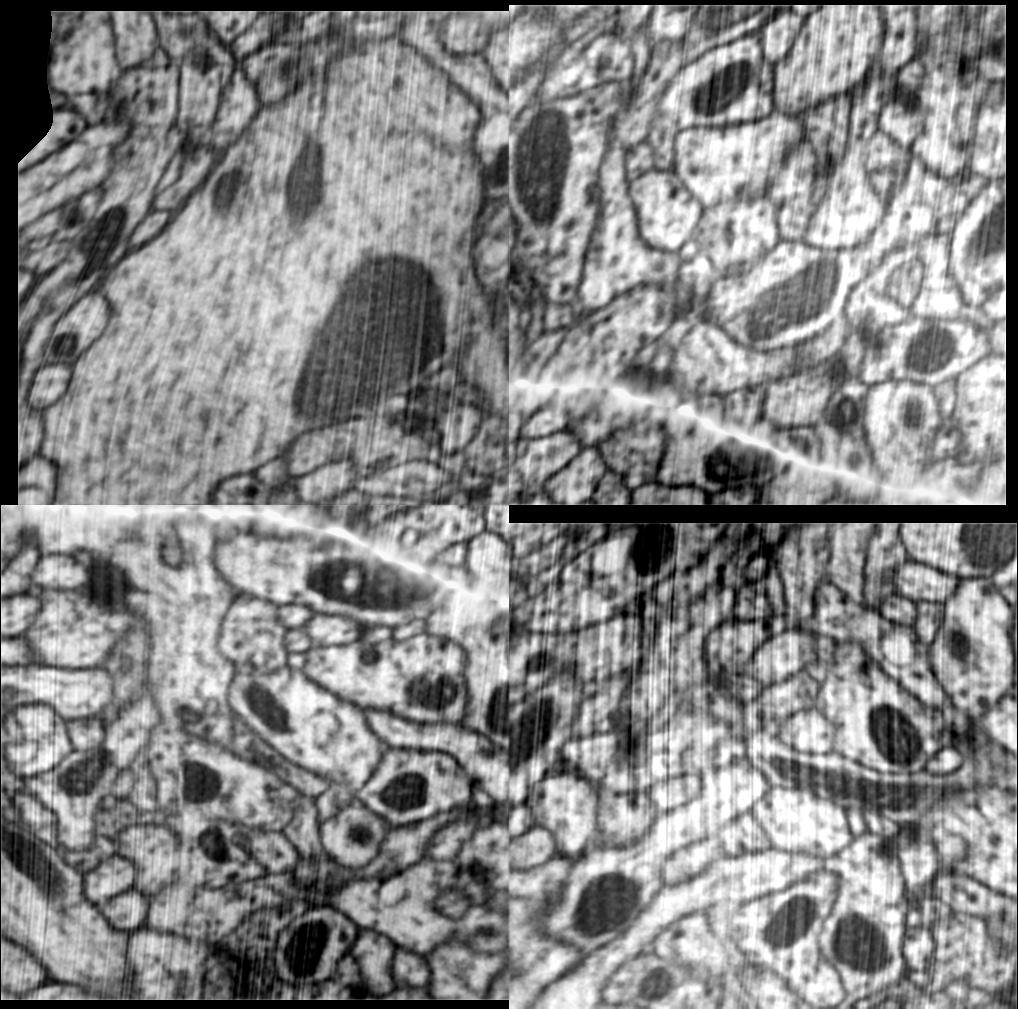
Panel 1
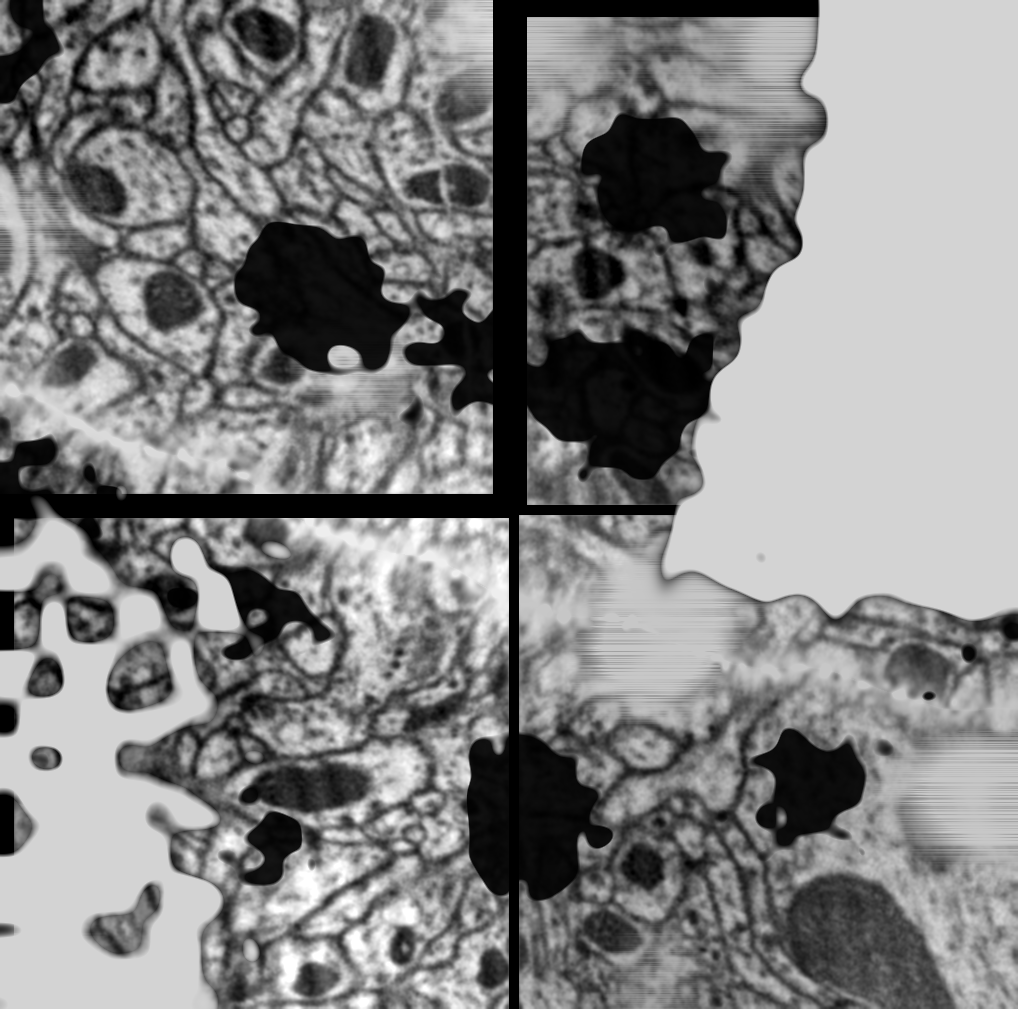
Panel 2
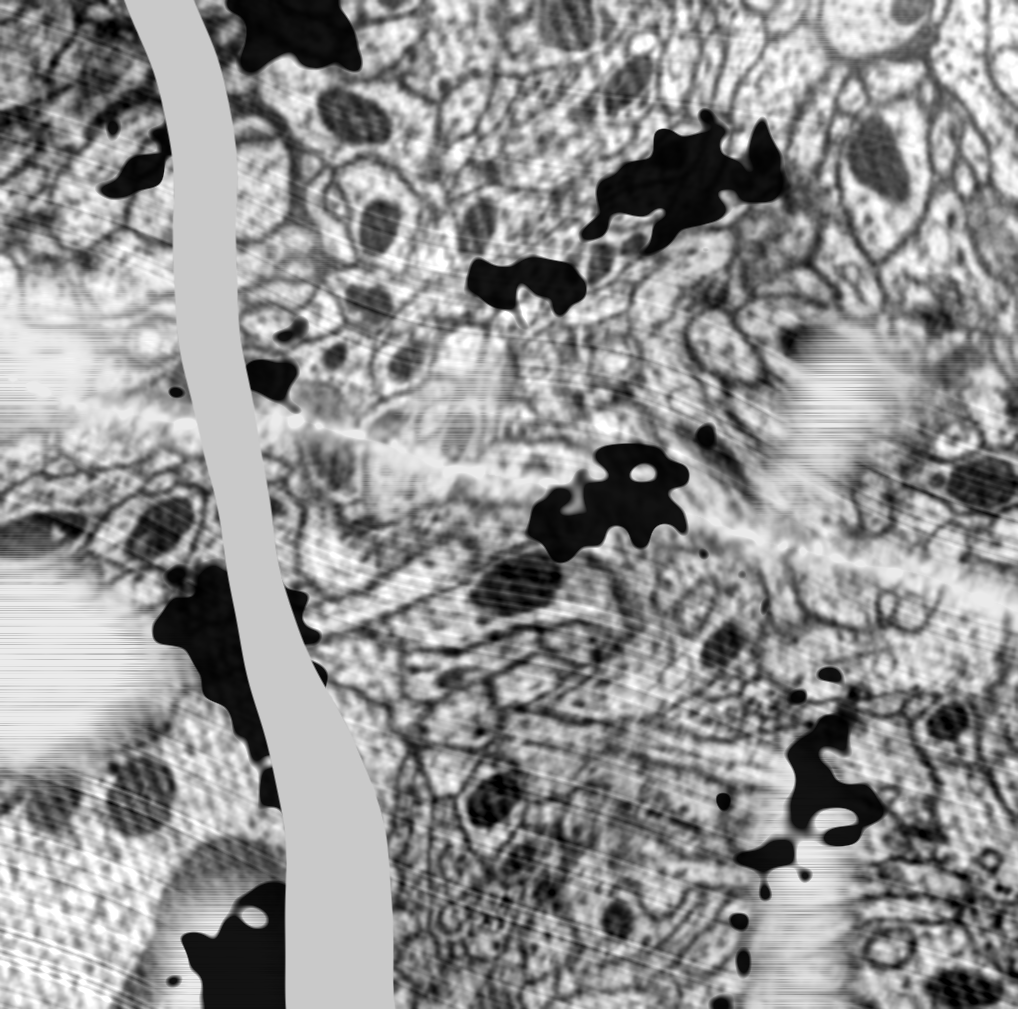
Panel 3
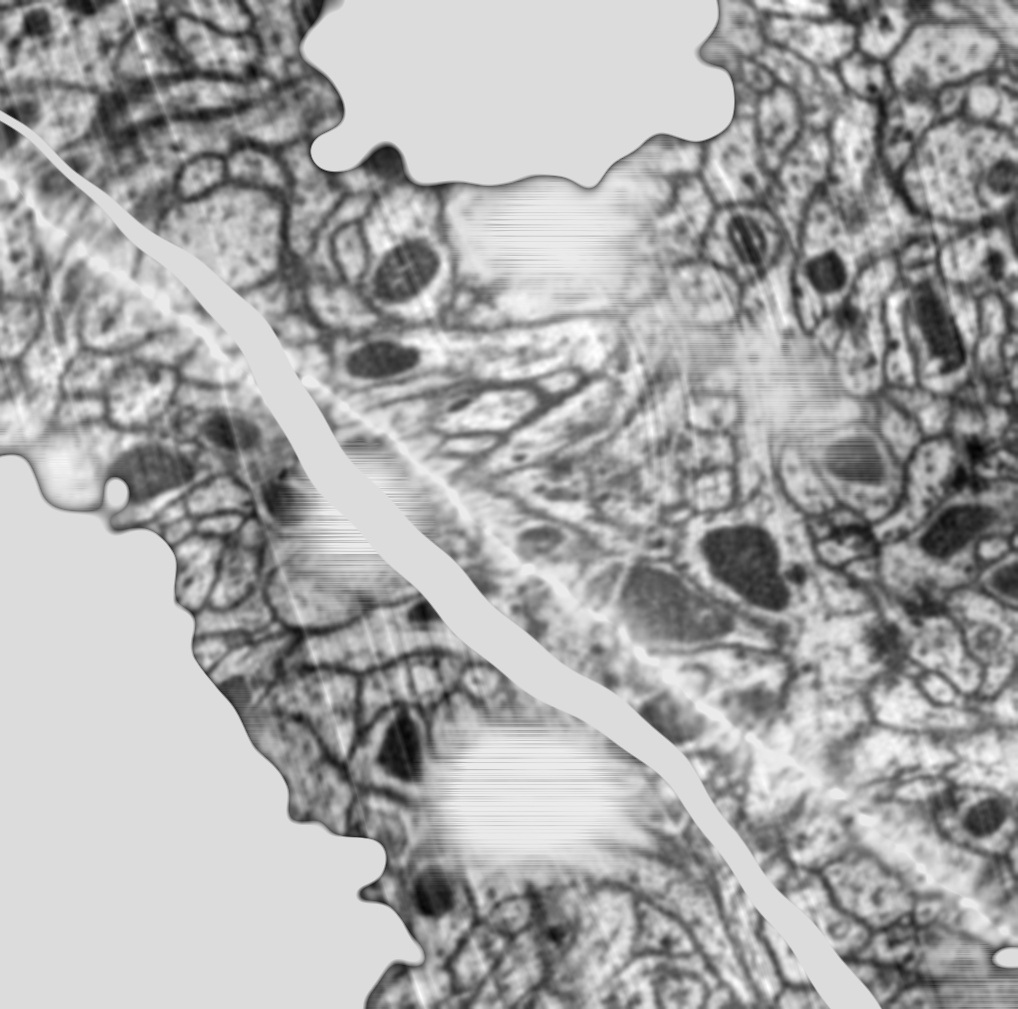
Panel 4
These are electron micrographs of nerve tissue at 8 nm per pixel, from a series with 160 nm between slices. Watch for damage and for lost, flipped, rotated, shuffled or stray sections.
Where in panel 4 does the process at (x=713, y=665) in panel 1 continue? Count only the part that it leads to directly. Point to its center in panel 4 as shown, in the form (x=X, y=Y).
(x=743, y=241)

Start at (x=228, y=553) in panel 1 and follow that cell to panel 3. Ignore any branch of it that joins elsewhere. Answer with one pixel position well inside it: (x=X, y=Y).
(x=959, y=649)

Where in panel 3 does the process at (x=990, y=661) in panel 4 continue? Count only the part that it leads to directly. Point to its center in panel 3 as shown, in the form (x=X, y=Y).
(x=916, y=515)

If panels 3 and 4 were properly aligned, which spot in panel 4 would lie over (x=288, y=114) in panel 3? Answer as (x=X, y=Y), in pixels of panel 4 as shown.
(x=301, y=146)

